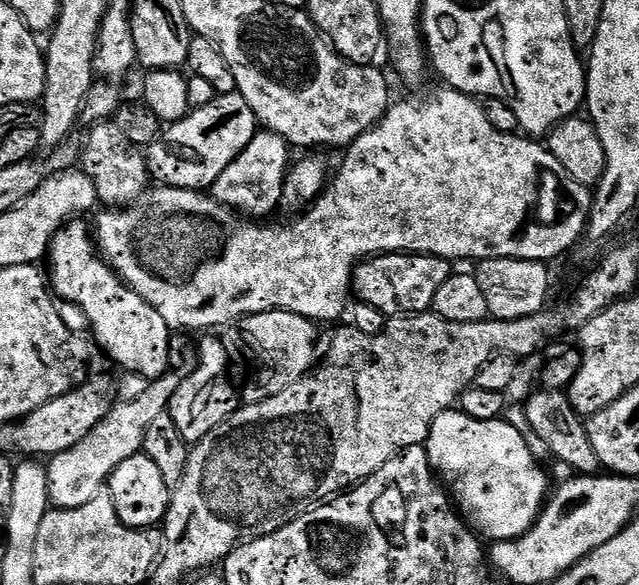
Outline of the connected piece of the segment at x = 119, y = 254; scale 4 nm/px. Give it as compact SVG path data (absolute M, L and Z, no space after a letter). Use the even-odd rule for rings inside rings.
M442 87L436 93L428 95L424 101L403 101L400 103L392 104L387 113L380 119L379 124L372 127L368 133L362 133L360 137L351 145L346 146L345 154L347 158L343 161L343 166L339 169L339 174L330 178L329 184L324 188L321 196L304 212L302 215L296 216L292 225L267 225L271 223L260 223L255 219L248 219L246 216L240 215L229 206L223 205L214 197L208 195L206 192L198 189L172 189L170 187L155 187L150 191L143 194L139 200L135 201L126 209L111 209L110 211L103 211L99 217L99 222L93 225L93 237L97 242L98 252L101 254L104 261L114 269L124 283L137 295L141 295L141 299L145 299L145 303L149 303L149 307L153 307L153 311L157 311L157 315L161 315L161 319L165 319L168 329L172 331L187 331L183 329L207 329L203 331L215 331L218 325L227 325L238 323L245 317L252 317L258 313L271 313L274 309L280 309L286 313L295 313L299 317L306 317L312 323L320 323L319 321L335 321L343 313L343 308L347 305L347 291L353 285L353 270L360 261L366 261L369 257L378 257L380 253L409 253L412 255L422 255L424 257L443 257L446 261L458 263L458 261L471 261L470 263L478 263L481 261L488 261L489 259L521 259L522 261L541 261L544 263L551 262L555 258L562 258L566 249L571 249L578 243L579 237L584 236L587 228L587 220L591 217L591 198L593 196L592 190L588 186L577 183L565 171L565 167L561 167L561 163L557 163L557 159L553 159L553 155L548 151L546 144L540 143L538 140L532 139L526 135L516 135L515 133L502 133L486 118L486 113L483 110L482 104L476 98L462 93L459 89L452 89L450 87Z

